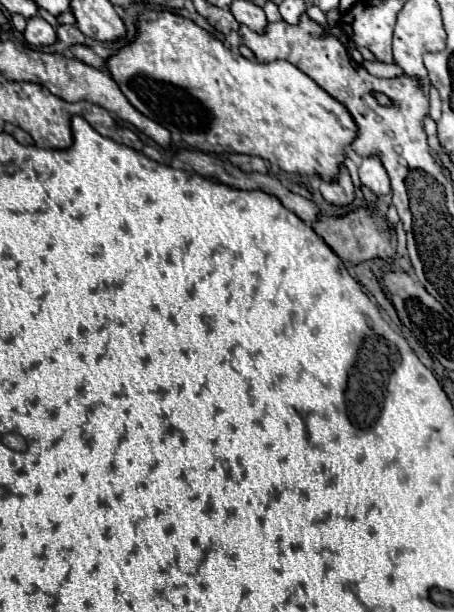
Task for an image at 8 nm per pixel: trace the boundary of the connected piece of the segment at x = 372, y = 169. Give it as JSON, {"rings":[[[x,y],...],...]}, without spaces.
{"rings":[[[373,156],[361,160],[359,178],[361,178],[361,182],[363,182],[369,190],[373,190],[373,192],[377,192],[377,194],[389,194],[389,192],[391,192],[389,176],[387,176],[383,164],[381,164],[377,158],[373,158]]]}

